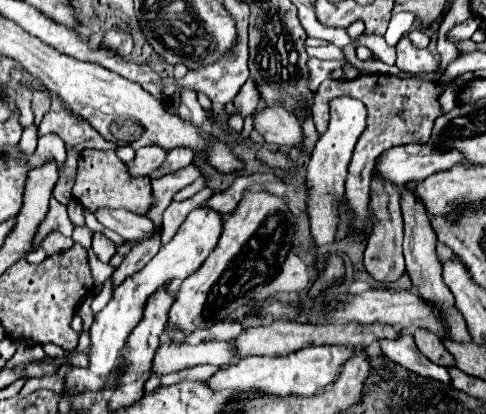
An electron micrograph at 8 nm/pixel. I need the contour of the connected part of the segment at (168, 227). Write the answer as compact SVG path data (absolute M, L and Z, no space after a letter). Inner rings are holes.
M203 188L197 196L185 200L185 202L181 202L181 204L173 202L173 204L167 208L167 212L163 214L163 236L161 236L161 242L167 244L167 242L171 240L171 236L173 236L173 234L179 230L179 226L183 224L185 216L187 216L193 208L197 208L197 206L201 206L205 200L209 200L211 196L213 196L213 192L211 192L209 188Z

